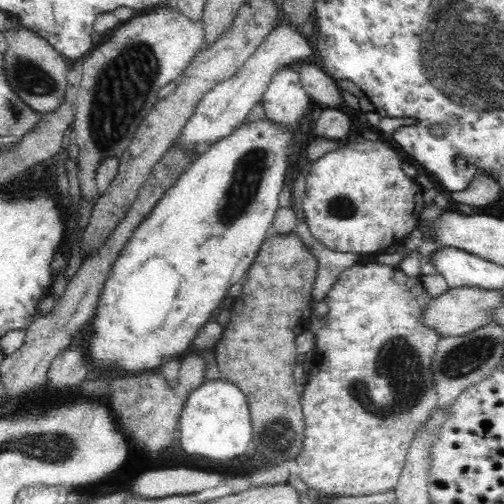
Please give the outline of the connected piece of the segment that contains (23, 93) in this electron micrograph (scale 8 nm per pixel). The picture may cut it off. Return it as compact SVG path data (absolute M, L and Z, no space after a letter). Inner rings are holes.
M23 26L2 33L8 41L8 50L4 52L2 60L2 69L6 73L8 85L37 114L54 112L69 91L66 85L66 74L69 70L64 61L65 57L44 37L38 36L33 30Z

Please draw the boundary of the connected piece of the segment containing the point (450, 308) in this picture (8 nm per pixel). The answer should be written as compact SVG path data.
M451 289L435 296L424 306L420 314L420 325L432 329L440 337L453 337L469 334L490 323L490 308L500 304L500 291L482 289Z

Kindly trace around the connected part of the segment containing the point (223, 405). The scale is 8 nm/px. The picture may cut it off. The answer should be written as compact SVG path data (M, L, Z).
M204 378L196 390L186 394L177 437L186 458L226 464L247 453L252 440L251 416L245 393L232 379Z

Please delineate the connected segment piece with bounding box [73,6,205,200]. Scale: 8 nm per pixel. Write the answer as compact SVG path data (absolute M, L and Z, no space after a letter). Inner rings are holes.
M158 8L156 10L150 10L148 16L138 16L132 15L130 19L126 20L126 24L122 24L120 28L114 28L110 40L106 40L102 46L98 46L98 50L92 50L88 58L84 58L82 62L82 80L80 83L80 88L77 92L77 108L76 114L73 114L73 130L76 132L75 138L77 140L77 145L80 146L80 164L77 164L79 167L77 178L79 180L80 194L83 198L87 200L97 200L100 196L100 191L97 189L97 183L95 182L98 165L101 164L105 158L118 157L122 154L132 142L136 130L145 116L148 116L148 112L152 110L152 107L159 100L159 92L161 88L164 88L166 84L170 84L172 80L177 81L180 77L180 74L184 72L184 68L190 64L190 58L194 58L194 54L200 50L200 46L205 42L204 34L204 20L200 17L197 21L192 21L188 15L178 14L176 10L170 12L166 8Z

